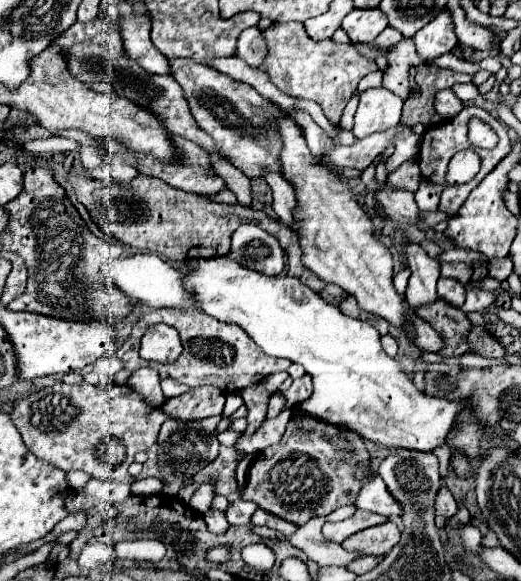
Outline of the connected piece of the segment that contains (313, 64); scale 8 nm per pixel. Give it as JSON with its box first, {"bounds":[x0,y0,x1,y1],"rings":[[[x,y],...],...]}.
{"bounds":[263,23,377,125],"rings":[[[275,23],[267,31],[263,31],[263,37],[269,45],[269,53],[263,63],[263,71],[271,77],[271,81],[287,95],[299,97],[299,99],[313,99],[323,107],[325,117],[337,125],[341,119],[341,113],[349,99],[353,97],[353,91],[357,89],[357,83],[371,71],[377,71],[375,61],[367,61],[363,55],[357,53],[357,49],[349,43],[339,45],[331,39],[325,41],[313,41],[307,37],[303,23]]]}

